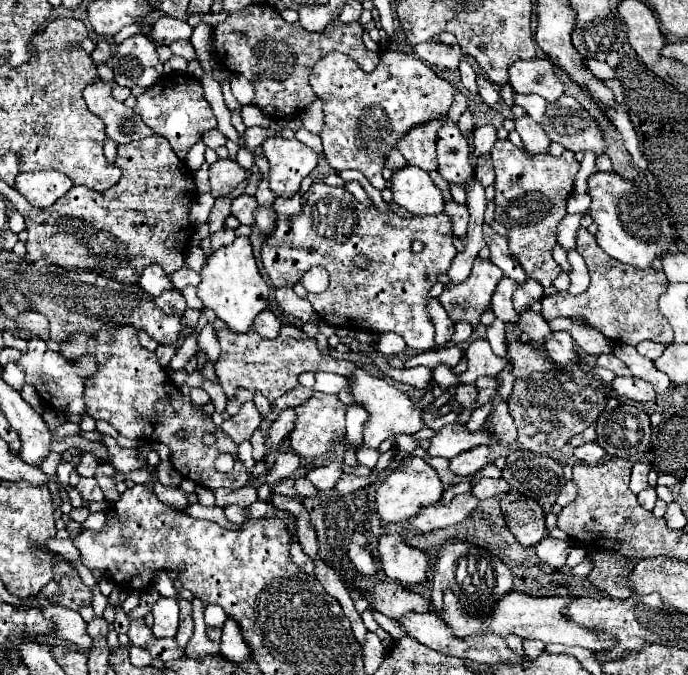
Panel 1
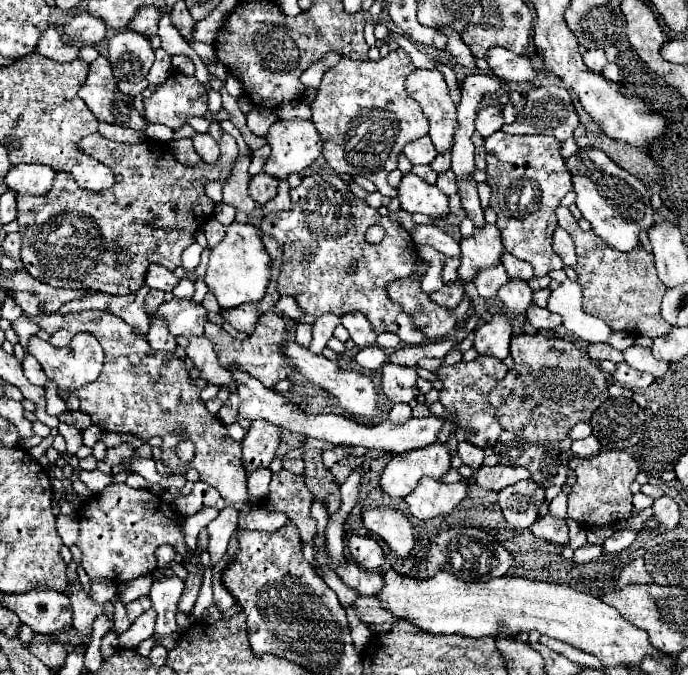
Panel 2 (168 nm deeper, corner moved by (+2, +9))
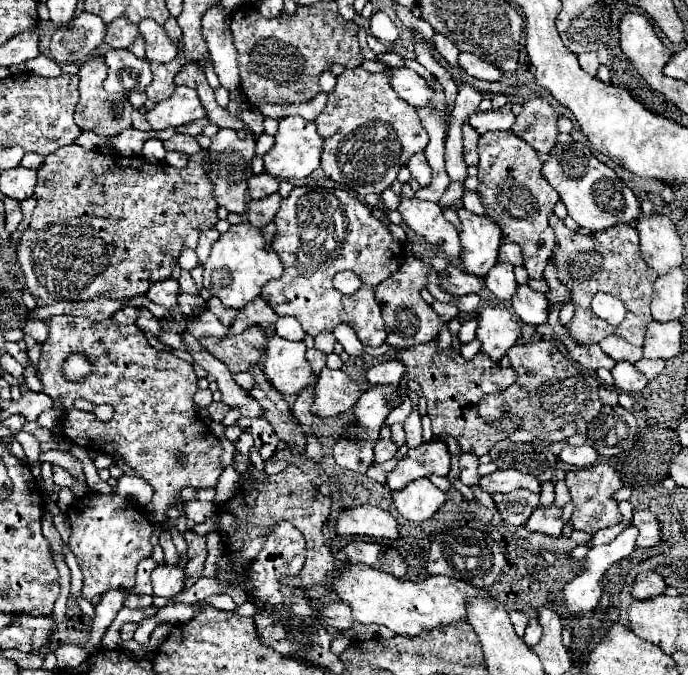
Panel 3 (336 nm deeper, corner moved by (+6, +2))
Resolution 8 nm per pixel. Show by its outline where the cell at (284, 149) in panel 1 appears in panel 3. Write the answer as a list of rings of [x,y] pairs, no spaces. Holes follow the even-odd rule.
[[[289,116],[279,120],[279,130],[275,134],[275,146],[263,156],[265,160],[265,172],[279,178],[279,180],[293,180],[293,178],[305,178],[313,170],[319,168],[323,140],[315,128],[315,122],[307,122],[301,116]]]

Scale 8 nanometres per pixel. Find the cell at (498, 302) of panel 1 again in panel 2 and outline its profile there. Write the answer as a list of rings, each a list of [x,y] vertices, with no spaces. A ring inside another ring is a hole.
[[[495,265],[495,267],[481,269],[481,271],[475,275],[475,279],[473,279],[473,283],[477,285],[477,293],[479,293],[481,297],[485,297],[485,299],[495,297],[497,291],[499,291],[499,287],[505,285],[505,281],[509,281],[509,277],[507,277],[503,265]]]

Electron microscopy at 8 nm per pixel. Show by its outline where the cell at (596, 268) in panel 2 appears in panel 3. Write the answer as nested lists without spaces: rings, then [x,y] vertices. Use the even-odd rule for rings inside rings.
[[[555,214],[549,216],[549,226],[553,228],[557,238],[557,246],[551,258],[557,264],[559,280],[569,288],[571,298],[575,302],[575,314],[569,322],[571,336],[579,344],[593,344],[591,298],[597,292],[607,292],[621,298],[627,308],[627,316],[619,326],[615,326],[615,332],[629,340],[633,346],[643,346],[645,328],[653,320],[649,306],[653,296],[653,280],[657,280],[657,274],[641,258],[637,230],[629,224],[621,224],[603,232],[583,236],[579,232],[569,230]]]

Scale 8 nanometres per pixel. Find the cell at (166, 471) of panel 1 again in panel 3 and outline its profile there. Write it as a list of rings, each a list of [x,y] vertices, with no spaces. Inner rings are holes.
[[[189,500],[183,504],[183,508],[185,508],[185,516],[197,524],[211,518],[211,514],[215,510],[213,502],[199,502],[199,500]]]

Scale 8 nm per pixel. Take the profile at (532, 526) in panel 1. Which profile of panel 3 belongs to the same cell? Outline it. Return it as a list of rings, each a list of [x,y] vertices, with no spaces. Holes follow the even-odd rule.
[[[513,490],[509,494],[493,494],[495,508],[507,524],[523,526],[539,504],[539,494],[529,490]]]

